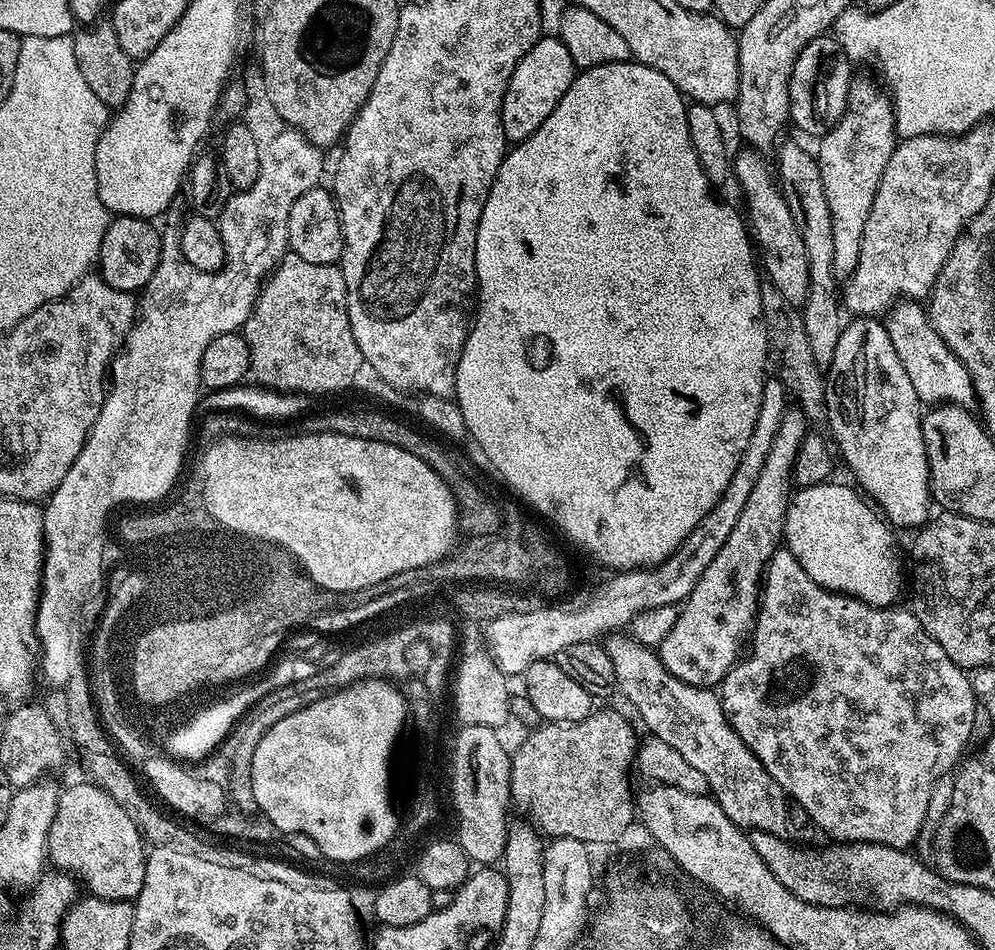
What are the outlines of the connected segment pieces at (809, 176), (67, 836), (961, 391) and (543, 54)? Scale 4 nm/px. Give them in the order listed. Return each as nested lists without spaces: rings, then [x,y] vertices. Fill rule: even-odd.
[[[786,140],[775,149],[774,168],[778,173],[780,190],[790,206],[790,214],[794,214],[794,226],[798,226],[798,234],[802,234],[802,243],[806,246],[806,258],[810,264],[810,286],[806,302],[802,305],[810,354],[814,354],[814,362],[821,370],[828,370],[838,350],[842,327],[842,300],[838,295],[838,277],[834,274],[834,226],[830,223],[830,206],[822,191],[822,174],[818,170],[815,155],[811,151],[807,152],[802,145]]]
[[[85,782],[60,788],[56,817],[48,835],[48,860],[53,869],[75,877],[85,893],[107,900],[132,902],[146,878],[148,852],[146,841],[130,814],[126,814],[106,790]]]
[[[905,298],[888,309],[882,323],[890,334],[890,342],[894,342],[894,350],[898,350],[898,358],[902,358],[902,366],[910,377],[910,383],[914,385],[914,394],[918,394],[921,405],[968,406],[976,400],[976,391],[966,366],[962,366],[938,330],[934,330],[923,303]]]
[[[545,35],[518,62],[510,82],[506,86],[504,101],[500,107],[505,141],[519,142],[530,138],[546,118],[550,110],[562,102],[562,94],[570,90],[570,82],[576,77],[577,66],[570,58],[570,50],[555,35]]]

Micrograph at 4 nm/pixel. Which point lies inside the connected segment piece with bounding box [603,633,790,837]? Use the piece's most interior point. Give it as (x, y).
(692, 719)

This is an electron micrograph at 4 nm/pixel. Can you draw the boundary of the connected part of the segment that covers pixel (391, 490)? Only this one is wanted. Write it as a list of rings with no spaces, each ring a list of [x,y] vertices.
[[[319,430],[311,433],[313,436],[288,436],[285,440],[252,440],[256,438],[245,438],[240,434],[229,434],[224,439],[220,439],[216,444],[212,444],[203,449],[204,453],[204,498],[202,504],[206,508],[212,508],[212,512],[216,512],[216,516],[220,516],[220,521],[224,520],[227,528],[240,528],[240,532],[252,532],[252,536],[268,536],[268,540],[280,540],[280,544],[288,544],[288,548],[292,548],[292,552],[296,552],[296,556],[300,556],[300,560],[304,560],[304,564],[308,564],[308,572],[312,572],[312,577],[320,580],[320,584],[328,584],[327,591],[334,591],[337,594],[345,594],[354,590],[362,590],[369,588],[375,584],[386,582],[391,576],[402,574],[403,571],[412,571],[418,567],[426,567],[431,564],[439,564],[452,552],[451,548],[456,544],[456,532],[458,533],[458,505],[455,495],[447,482],[440,477],[426,462],[422,462],[422,458],[418,458],[418,454],[410,454],[410,450],[402,450],[393,444],[386,442],[374,442],[366,438],[358,438],[357,436],[343,436],[337,432],[322,432]]]

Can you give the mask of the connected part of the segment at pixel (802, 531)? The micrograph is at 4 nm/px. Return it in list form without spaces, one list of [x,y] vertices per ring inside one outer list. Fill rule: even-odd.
[[[829,482],[799,489],[789,501],[784,520],[787,551],[794,554],[806,574],[823,588],[852,596],[875,608],[893,607],[906,584],[906,568],[902,566],[893,529],[852,488]]]

